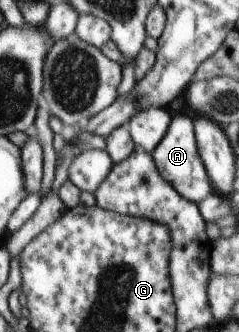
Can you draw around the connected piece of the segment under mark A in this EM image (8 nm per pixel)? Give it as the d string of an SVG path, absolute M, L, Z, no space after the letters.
M188 112L172 118L167 134L151 154L163 180L167 181L187 204L196 207L208 194L215 191L197 146L193 117Z

